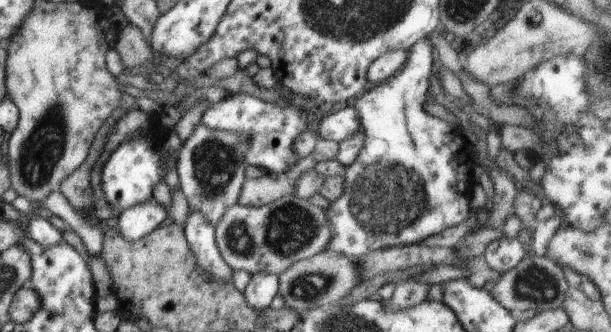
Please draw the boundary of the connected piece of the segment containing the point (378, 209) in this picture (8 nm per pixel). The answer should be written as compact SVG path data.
M426 39L416 43L413 47L408 49L408 57L406 57L406 63L402 67L402 70L396 74L391 80L384 83L379 83L378 86L369 86L364 92L364 95L356 101L356 105L353 107L358 111L360 117L360 123L362 123L364 133L364 144L356 160L348 166L344 173L344 190L341 197L338 200L330 202L330 206L326 209L326 217L330 221L330 229L332 229L332 239L326 247L327 251L332 253L338 253L342 257L352 259L360 259L364 255L371 254L376 249L383 249L387 247L399 247L405 244L416 244L423 239L431 237L435 232L450 229L456 227L466 220L468 220L471 213L470 201L472 194L472 187L476 185L473 180L473 165L476 162L472 157L471 146L464 136L455 128L452 123L446 120L433 117L430 113L424 109L424 103L426 100L430 100L428 95L428 89L430 89L430 75L432 71L433 59L435 56L435 50L432 45L428 44Z

